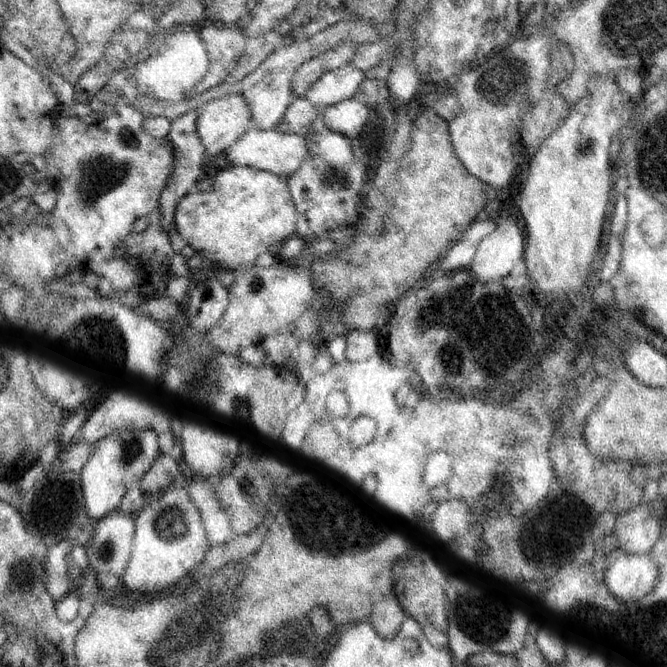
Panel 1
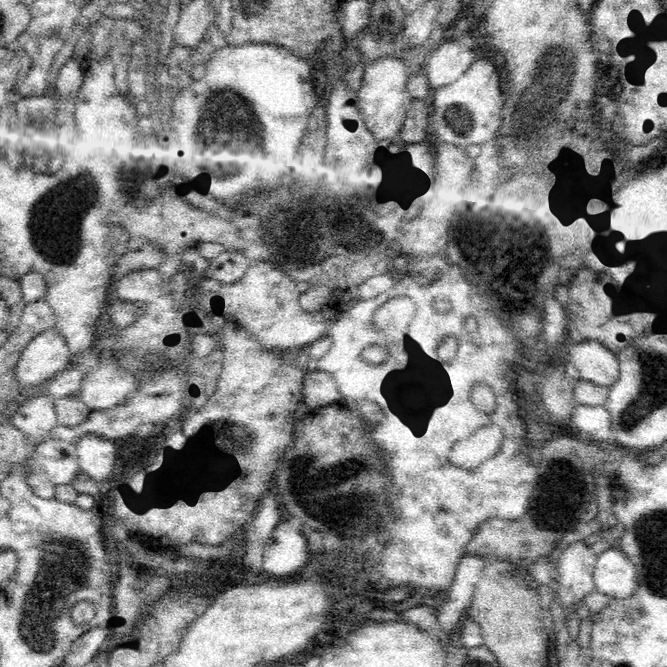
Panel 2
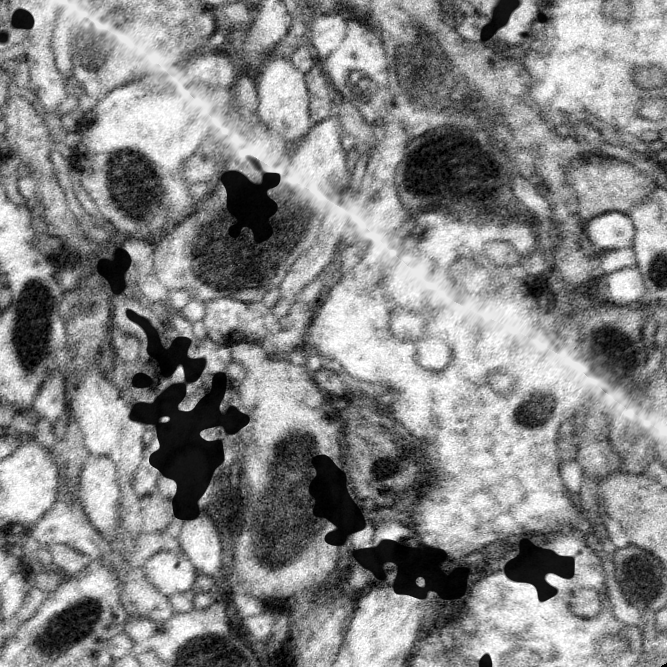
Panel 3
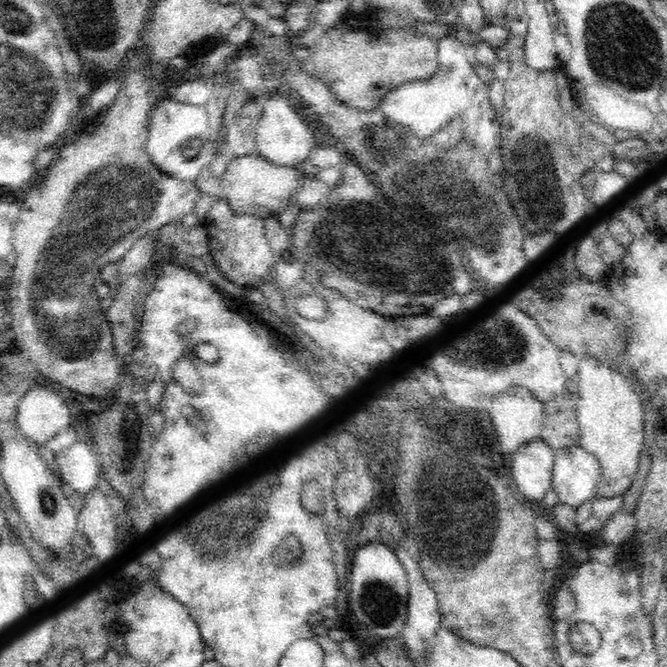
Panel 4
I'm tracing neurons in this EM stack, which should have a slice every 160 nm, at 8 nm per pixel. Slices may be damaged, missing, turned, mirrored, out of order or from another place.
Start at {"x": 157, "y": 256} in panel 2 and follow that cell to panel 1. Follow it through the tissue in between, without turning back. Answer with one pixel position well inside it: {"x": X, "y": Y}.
{"x": 184, "y": 135}

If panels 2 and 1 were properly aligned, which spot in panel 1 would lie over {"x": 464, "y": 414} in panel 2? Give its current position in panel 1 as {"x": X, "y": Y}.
{"x": 431, "y": 472}

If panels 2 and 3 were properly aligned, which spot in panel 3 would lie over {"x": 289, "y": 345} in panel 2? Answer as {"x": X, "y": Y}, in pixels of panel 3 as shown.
{"x": 286, "y": 352}

